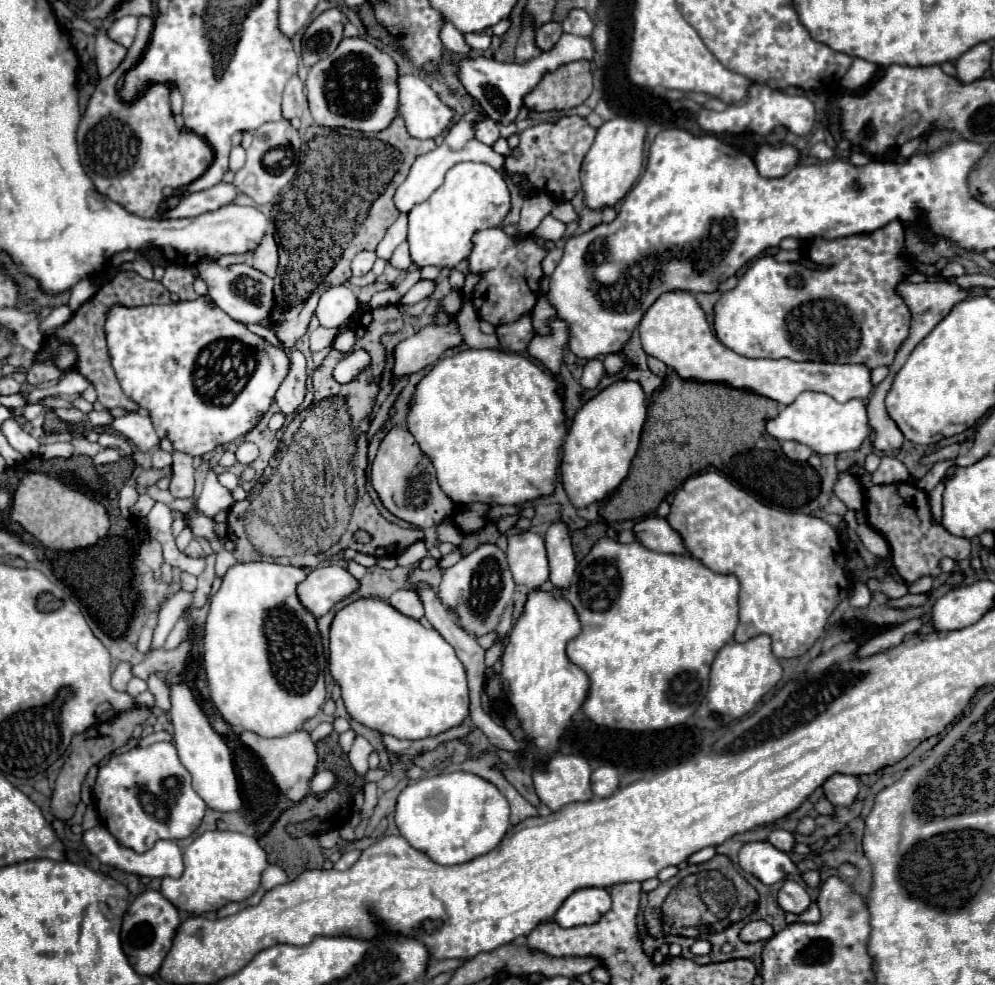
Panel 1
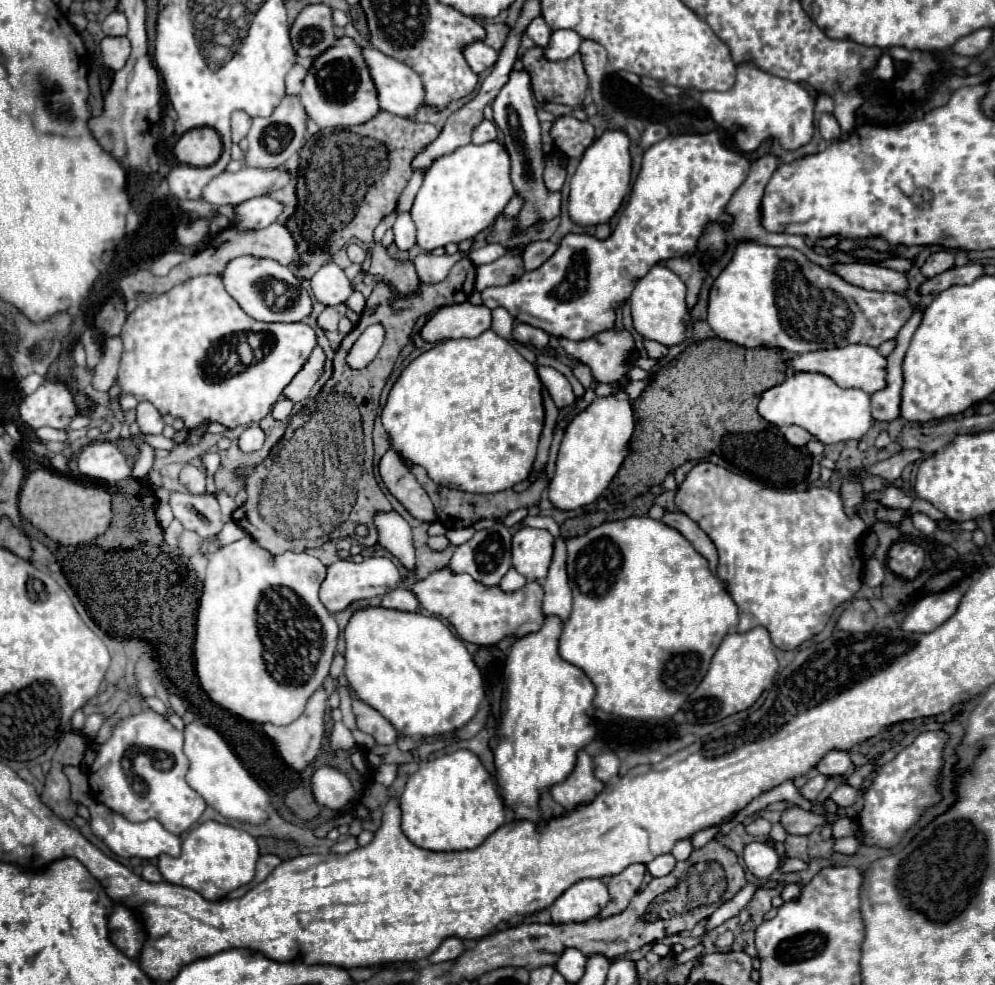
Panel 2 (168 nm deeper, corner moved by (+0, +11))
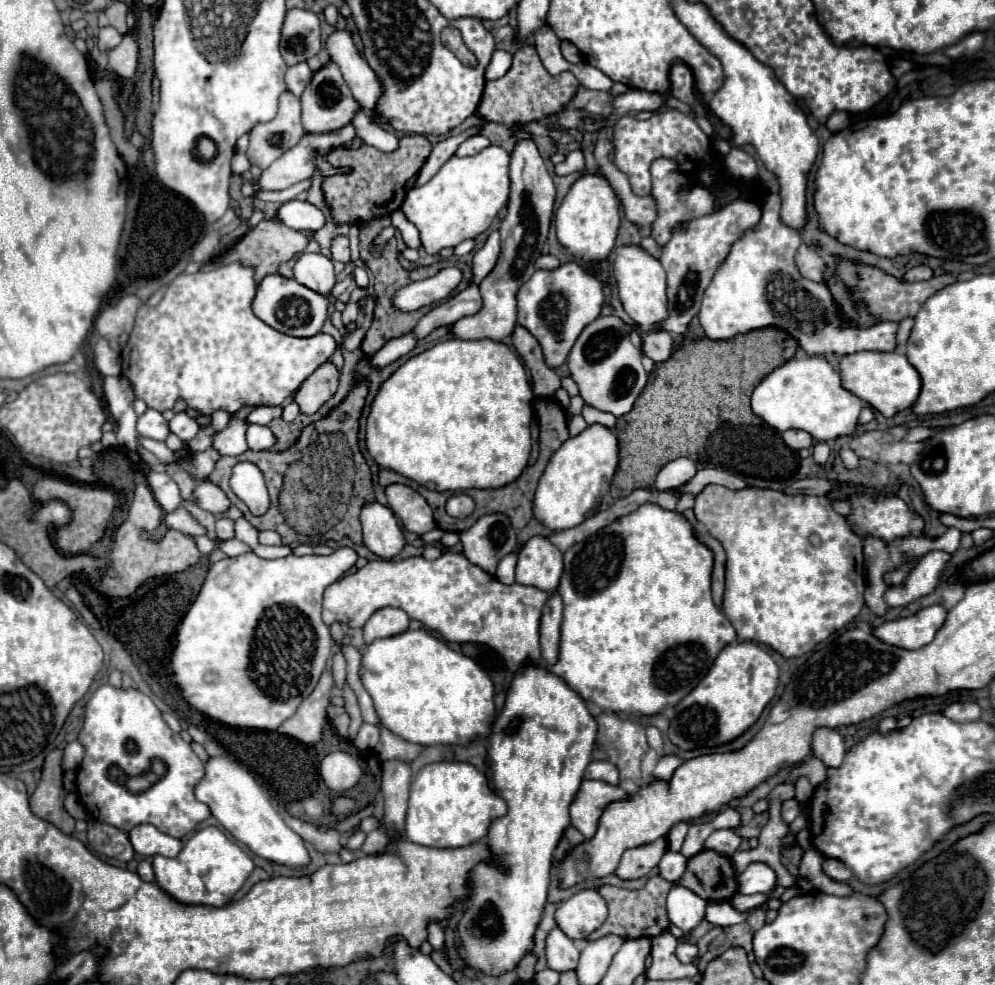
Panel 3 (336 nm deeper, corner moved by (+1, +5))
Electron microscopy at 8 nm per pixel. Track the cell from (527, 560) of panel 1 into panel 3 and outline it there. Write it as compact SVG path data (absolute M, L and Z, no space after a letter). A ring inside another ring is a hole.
M533 537L517 555L515 581L555 593L563 573L563 553L545 537Z

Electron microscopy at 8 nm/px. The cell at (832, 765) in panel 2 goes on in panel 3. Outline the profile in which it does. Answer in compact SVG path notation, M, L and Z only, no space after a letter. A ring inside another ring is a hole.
M829 727L815 729L811 747L813 747L813 755L819 757L825 767L839 767L843 763L845 745L837 729L829 729Z

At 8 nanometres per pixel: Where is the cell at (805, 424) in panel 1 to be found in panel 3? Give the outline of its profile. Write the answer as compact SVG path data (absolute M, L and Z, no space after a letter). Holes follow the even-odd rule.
M797 355L761 379L753 391L751 407L777 431L803 429L815 441L829 441L855 433L863 403L843 387L839 371L823 355Z

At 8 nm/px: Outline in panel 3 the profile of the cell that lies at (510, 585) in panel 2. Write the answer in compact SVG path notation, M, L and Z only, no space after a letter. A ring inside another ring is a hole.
M511 553L511 555L505 555L501 561L499 561L499 567L495 571L495 577L501 581L501 583L515 583L515 563L517 563L517 555Z

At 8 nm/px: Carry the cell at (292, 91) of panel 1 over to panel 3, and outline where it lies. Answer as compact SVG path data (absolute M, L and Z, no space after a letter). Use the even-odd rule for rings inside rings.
M297 63L297 65L289 67L287 73L285 73L287 89L289 89L291 93L295 93L295 95L301 95L303 89L307 87L307 83L311 81L311 75L313 75L313 71L309 69L307 63Z

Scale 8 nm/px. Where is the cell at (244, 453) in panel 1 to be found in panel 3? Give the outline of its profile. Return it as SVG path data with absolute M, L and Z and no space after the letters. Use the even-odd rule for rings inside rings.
M249 425L247 429L247 445L251 451L269 451L277 443L273 431L263 425Z

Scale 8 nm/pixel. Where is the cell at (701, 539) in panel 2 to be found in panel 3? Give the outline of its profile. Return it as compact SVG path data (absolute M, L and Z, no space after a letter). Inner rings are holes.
M697 533L699 539L709 547L713 549L715 553L715 567L713 567L713 601L717 607L721 607L723 603L723 589L725 589L725 551L721 547L719 541L715 541L713 537L709 535L703 535L703 533Z

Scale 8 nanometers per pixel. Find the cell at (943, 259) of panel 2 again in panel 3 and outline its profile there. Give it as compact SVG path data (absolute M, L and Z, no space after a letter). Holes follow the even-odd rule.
M919 265L919 267L911 267L907 273L905 273L905 281L925 281L925 279L931 279L933 277L933 271L925 265Z

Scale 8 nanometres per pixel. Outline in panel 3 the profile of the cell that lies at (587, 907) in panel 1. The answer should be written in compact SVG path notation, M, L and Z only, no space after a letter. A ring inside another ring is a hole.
M581 889L563 901L555 913L559 929L573 941L585 941L607 917L605 899L597 889Z

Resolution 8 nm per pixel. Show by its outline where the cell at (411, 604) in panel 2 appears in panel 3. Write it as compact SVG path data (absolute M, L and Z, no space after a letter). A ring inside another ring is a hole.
M385 607L385 609L379 609L377 613L373 613L373 617L365 623L363 639L369 645L375 639L399 635L399 633L407 631L407 627L409 627L409 617L405 611Z

